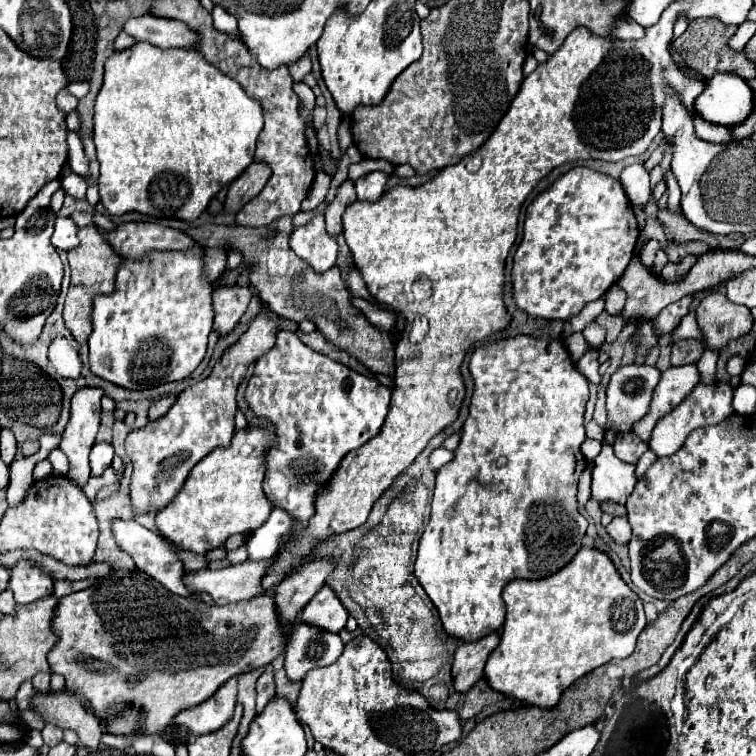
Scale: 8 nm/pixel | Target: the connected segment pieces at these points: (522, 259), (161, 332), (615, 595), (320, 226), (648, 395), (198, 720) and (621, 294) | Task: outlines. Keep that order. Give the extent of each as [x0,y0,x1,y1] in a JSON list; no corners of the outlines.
[[512,166,638,320],[88,246,212,390],[484,546,646,708],[290,216,338,272],[606,364,660,434],[174,676,236,734],[606,286,628,314]]

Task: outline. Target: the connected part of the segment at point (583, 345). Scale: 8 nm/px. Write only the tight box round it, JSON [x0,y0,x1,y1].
[562,332,590,362]

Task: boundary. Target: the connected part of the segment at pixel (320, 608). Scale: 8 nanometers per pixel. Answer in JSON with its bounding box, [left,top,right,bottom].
[302,584,348,632]

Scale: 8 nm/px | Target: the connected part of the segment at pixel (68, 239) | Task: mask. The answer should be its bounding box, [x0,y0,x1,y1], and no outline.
[52,218,78,250]

